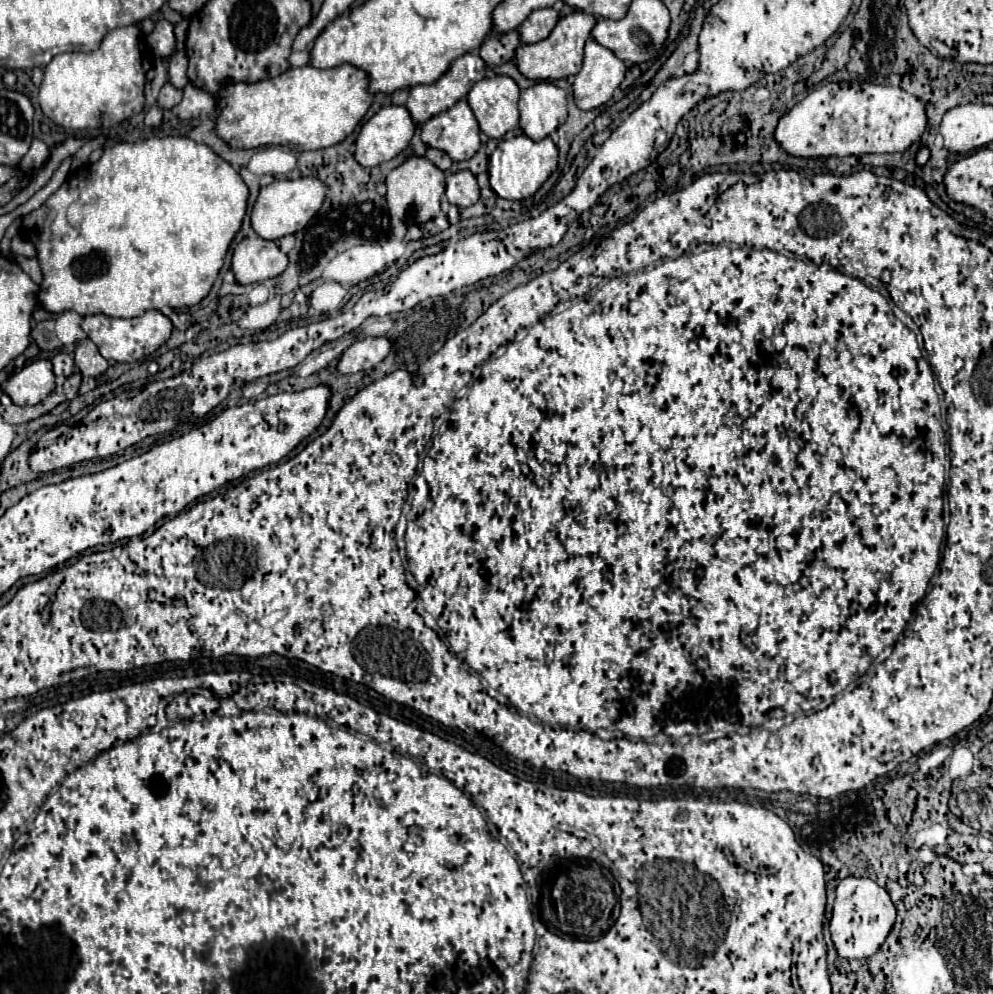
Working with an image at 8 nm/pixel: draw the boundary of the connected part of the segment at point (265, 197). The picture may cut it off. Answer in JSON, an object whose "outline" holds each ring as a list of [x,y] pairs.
{"outline":[[[317,177],[275,179],[271,185],[259,191],[259,197],[251,213],[251,225],[259,237],[277,241],[285,235],[301,231],[311,221],[311,217],[321,209],[323,199],[325,199],[325,183]]]}

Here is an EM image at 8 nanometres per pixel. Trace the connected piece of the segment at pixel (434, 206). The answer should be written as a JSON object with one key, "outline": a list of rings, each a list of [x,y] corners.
{"outline":[[[417,155],[409,157],[403,165],[399,165],[387,175],[385,185],[387,185],[385,199],[387,199],[389,213],[399,217],[403,223],[421,225],[439,215],[441,197],[445,193],[445,173],[439,167],[435,167],[429,159]]]}

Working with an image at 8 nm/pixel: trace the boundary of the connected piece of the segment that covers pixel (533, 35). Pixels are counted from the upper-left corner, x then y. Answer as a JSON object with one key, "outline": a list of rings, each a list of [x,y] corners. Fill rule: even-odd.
{"outline":[[[537,9],[535,13],[531,13],[527,17],[527,21],[523,21],[523,25],[519,27],[521,33],[521,41],[525,45],[543,41],[555,27],[559,15],[555,9]]]}

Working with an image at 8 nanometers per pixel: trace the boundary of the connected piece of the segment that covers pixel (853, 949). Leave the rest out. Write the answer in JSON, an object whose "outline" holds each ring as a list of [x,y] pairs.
{"outline":[[[845,877],[837,885],[837,899],[831,917],[831,939],[837,947],[839,957],[845,959],[871,957],[885,943],[893,923],[895,923],[895,905],[891,903],[889,893],[875,881],[865,877]]]}

